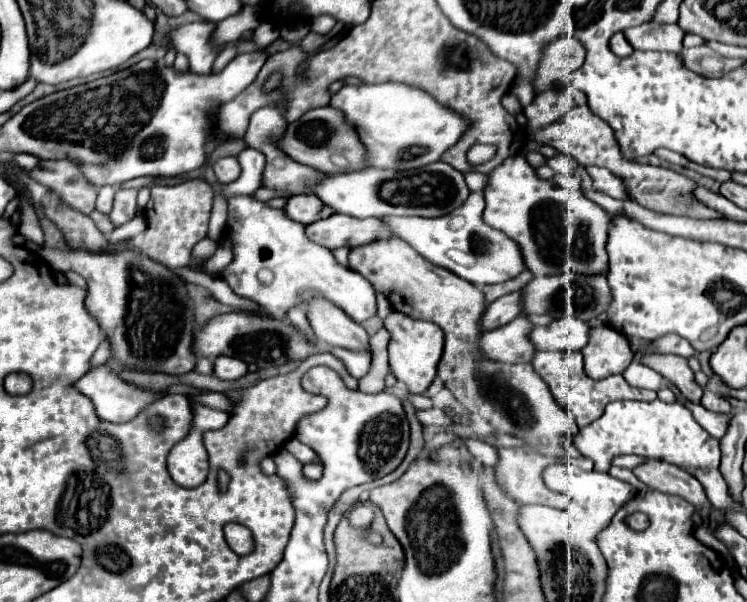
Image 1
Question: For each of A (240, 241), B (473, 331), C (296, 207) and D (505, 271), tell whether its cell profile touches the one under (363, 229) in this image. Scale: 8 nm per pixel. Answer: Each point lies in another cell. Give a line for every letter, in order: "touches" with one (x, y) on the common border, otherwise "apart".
A: touches (316, 241)
B: touches (371, 242)
C: touches (319, 219)
D: touches (390, 226)

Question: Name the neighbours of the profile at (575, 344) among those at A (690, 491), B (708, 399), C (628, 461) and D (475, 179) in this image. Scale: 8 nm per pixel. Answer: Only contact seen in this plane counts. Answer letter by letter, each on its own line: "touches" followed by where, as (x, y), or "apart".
A: apart
B: apart
C: apart
D: apart

